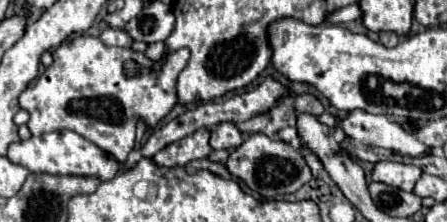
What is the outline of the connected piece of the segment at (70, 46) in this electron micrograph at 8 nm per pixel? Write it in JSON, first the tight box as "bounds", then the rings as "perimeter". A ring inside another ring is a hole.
{"bounds":[19,35,189,163],"perimeter":[[[79,35],[75,39],[63,41],[55,51],[53,51],[53,63],[43,71],[43,75],[37,77],[35,85],[31,83],[19,97],[21,109],[29,111],[31,119],[27,127],[31,129],[33,135],[43,135],[49,131],[59,131],[59,129],[69,129],[79,133],[81,137],[89,139],[91,143],[99,145],[103,151],[111,153],[119,163],[125,163],[127,155],[135,147],[135,131],[137,123],[145,121],[147,129],[155,129],[165,115],[171,113],[171,109],[177,103],[177,77],[185,69],[189,61],[189,49],[177,49],[173,53],[167,53],[161,61],[153,61],[145,57],[145,53],[133,51],[133,49],[123,49],[123,47],[109,47],[105,45],[99,37],[91,35]],[[127,59],[139,61],[145,69],[151,69],[149,73],[143,73],[141,79],[125,79],[123,75],[123,63]],[[155,63],[161,63],[159,69],[153,69]]]}

